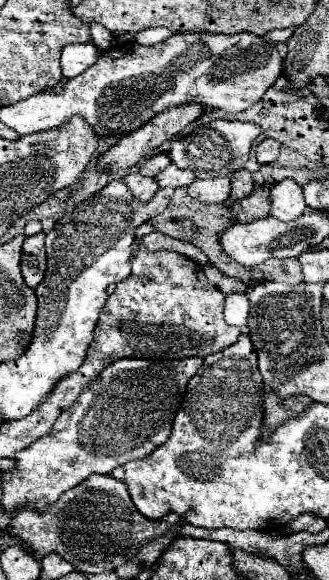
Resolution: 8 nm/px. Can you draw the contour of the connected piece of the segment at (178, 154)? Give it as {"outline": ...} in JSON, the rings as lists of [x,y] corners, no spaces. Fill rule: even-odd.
{"outline":[[[216,119],[208,125],[196,127],[192,133],[178,137],[172,141],[172,147],[168,151],[168,157],[172,163],[176,163],[180,169],[190,169],[198,179],[208,177],[228,177],[234,171],[242,169],[248,161],[250,147],[254,139],[260,135],[260,125],[256,123],[242,123],[242,121],[226,121]]]}

